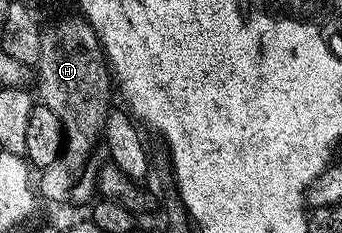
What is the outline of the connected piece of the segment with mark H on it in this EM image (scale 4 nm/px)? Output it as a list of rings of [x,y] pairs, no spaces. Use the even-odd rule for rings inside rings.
[[[76,16],[57,17],[41,25],[41,57],[35,66],[36,92],[40,104],[55,111],[63,134],[61,154],[55,163],[51,163],[51,167],[39,173],[40,196],[57,205],[77,205],[85,200],[88,202],[94,196],[97,175],[107,161],[105,124],[111,112],[111,70],[101,40],[91,23],[84,16]]]

